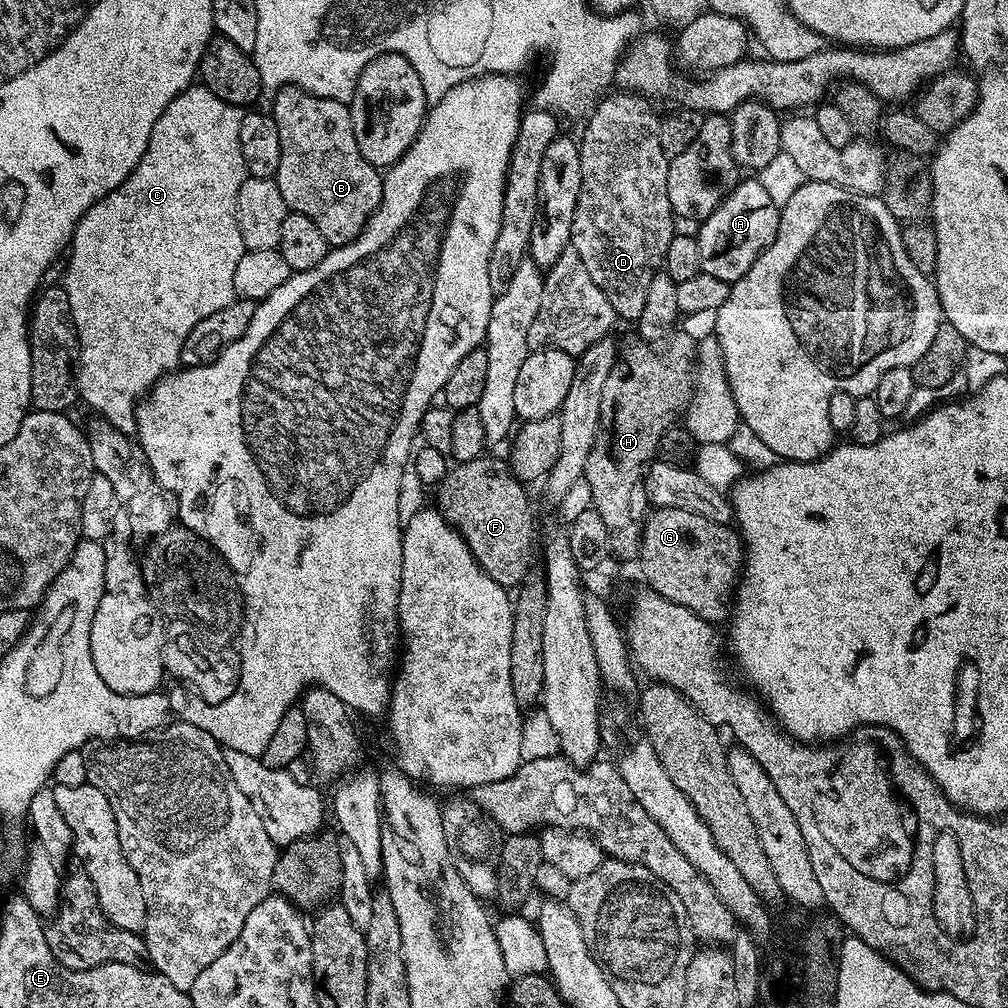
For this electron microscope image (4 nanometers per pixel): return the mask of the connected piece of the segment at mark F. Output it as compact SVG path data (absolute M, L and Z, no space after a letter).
M491 454L474 458L474 462L456 464L449 467L446 478L435 485L435 507L442 513L444 519L460 533L466 546L474 554L478 566L494 582L512 590L524 583L529 575L528 567L532 564L532 504L528 501L525 485L509 468L507 459Z

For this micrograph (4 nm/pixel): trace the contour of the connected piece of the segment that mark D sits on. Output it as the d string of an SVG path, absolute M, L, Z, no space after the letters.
M616 90L613 96L606 96L591 109L584 137L578 140L582 190L578 194L578 206L574 206L570 247L578 250L578 258L582 266L586 266L586 274L590 274L590 278L594 278L594 286L606 294L606 302L610 302L617 317L621 321L636 322L646 306L646 290L650 290L650 282L661 271L664 255L674 235L674 213L670 194L666 194L670 158L662 154L662 142L658 138L660 116L648 105L651 104L649 97L627 90Z

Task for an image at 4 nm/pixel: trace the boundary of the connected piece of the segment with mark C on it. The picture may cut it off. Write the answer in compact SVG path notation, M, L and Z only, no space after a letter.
M193 83L185 92L178 94L170 106L166 106L164 113L154 122L154 126L148 132L148 145L146 154L138 162L138 166L110 194L106 194L78 222L78 226L72 235L70 251L67 253L68 265L64 268L64 280L62 287L70 296L70 314L74 318L74 326L80 343L80 359L78 361L78 396L81 401L85 400L93 408L95 415L110 422L115 428L124 430L133 423L137 401L147 393L148 389L157 380L167 376L180 364L180 351L183 343L190 335L190 330L197 326L202 318L225 309L238 299L234 290L234 269L245 252L242 242L242 230L236 217L236 199L240 188L248 179L248 167L244 165L242 158L242 146L238 142L238 130L244 117L245 109L235 104L222 102L218 94L214 94L203 83Z

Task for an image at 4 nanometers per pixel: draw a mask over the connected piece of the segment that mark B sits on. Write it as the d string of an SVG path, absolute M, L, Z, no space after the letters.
M287 84L284 88L275 89L273 96L276 97L272 100L270 115L278 126L278 142L282 142L282 154L278 158L278 170L274 179L278 190L282 190L282 198L287 202L291 211L298 214L306 214L306 218L310 218L310 222L314 222L314 226L318 226L318 230L322 233L322 238L326 238L326 242L332 248L340 248L344 244L349 244L351 240L358 238L360 231L368 225L368 219L378 210L384 193L384 178L381 169L375 168L370 162L366 162L366 158L362 158L362 150L358 150L358 138L354 138L351 107L345 101L315 96L313 92L307 92L293 84Z

